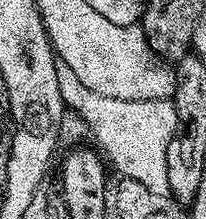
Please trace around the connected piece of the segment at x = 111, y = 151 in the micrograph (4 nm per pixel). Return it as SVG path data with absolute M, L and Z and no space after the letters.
M60 60L55 67L55 75L59 79L59 95L65 100L66 108L72 109L88 130L93 131L108 164L112 168L114 165L121 177L139 179L139 183L143 183L154 197L164 198L163 195L169 193L168 147L179 132L174 102L169 99L128 101L93 93L83 87L83 83L79 83L79 75L75 75L75 71Z

